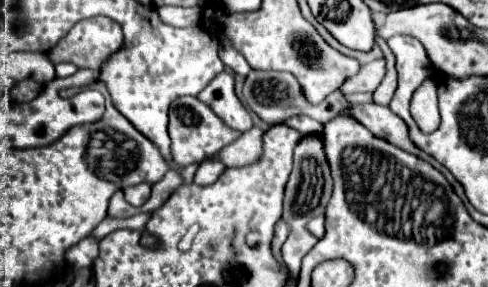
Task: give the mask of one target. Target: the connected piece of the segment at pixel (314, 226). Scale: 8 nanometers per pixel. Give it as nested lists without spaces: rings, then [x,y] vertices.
[[[324,215],[314,217],[312,221],[308,221],[306,229],[308,229],[316,239],[322,239],[322,237],[324,237]]]

